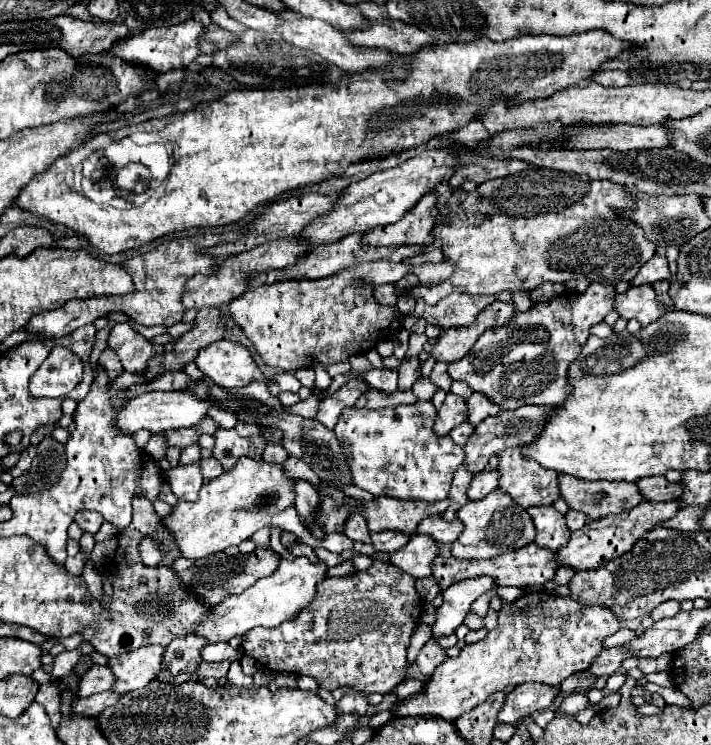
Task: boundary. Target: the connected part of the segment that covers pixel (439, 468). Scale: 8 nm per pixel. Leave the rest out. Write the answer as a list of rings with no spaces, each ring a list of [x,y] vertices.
[[[417,401],[395,409],[355,409],[339,415],[335,435],[345,447],[353,483],[375,497],[403,501],[443,501],[449,497],[451,479],[465,461],[465,451],[453,441],[439,441],[433,431],[437,409],[431,401]]]

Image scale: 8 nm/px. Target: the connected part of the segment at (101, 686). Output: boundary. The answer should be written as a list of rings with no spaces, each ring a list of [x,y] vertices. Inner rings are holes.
[[[93,665],[85,675],[83,681],[79,683],[79,691],[77,697],[87,697],[93,693],[101,693],[105,689],[113,689],[115,685],[113,679],[113,671],[109,671],[107,665]]]

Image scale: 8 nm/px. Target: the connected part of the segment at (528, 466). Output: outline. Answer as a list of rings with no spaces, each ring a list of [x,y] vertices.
[[[509,447],[499,453],[501,485],[521,507],[553,505],[559,499],[557,471],[539,467],[537,461],[523,455],[523,447]]]

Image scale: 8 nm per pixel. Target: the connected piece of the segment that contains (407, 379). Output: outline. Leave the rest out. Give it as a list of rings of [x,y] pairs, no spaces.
[[[411,359],[411,361],[407,361],[407,363],[403,363],[399,367],[399,387],[397,387],[399,391],[411,389],[411,385],[413,385],[413,381],[417,377],[417,369],[419,369],[419,361],[417,359]]]

